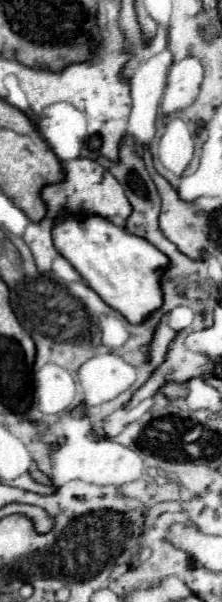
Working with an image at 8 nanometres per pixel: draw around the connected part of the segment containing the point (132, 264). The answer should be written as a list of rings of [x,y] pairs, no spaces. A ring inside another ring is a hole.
[[[63,218],[53,228],[55,248],[71,266],[81,274],[81,278],[127,322],[141,324],[153,312],[163,306],[163,274],[169,258],[157,252],[153,244],[123,232],[123,228],[107,222],[105,218]]]

